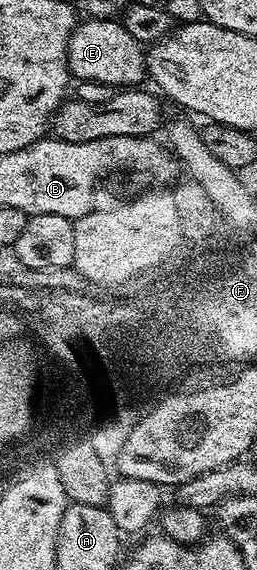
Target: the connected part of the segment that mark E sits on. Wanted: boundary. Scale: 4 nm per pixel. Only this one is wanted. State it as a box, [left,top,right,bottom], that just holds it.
[67,19,148,87]

